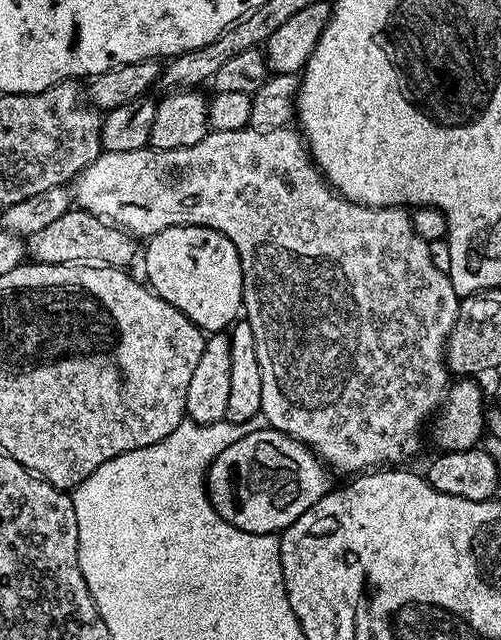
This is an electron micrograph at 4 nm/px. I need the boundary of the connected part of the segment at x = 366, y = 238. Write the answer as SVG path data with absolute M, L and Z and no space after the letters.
M250 127L237 131L209 131L201 143L173 151L148 147L137 151L102 152L92 165L82 169L75 178L73 201L86 213L118 225L139 239L150 239L155 234L178 225L209 227L230 239L243 268L242 312L249 327L253 327L253 339L257 339L257 363L261 367L261 412L268 419L270 428L309 446L328 470L351 473L347 475L359 475L380 467L395 467L418 455L419 448L423 445L423 424L427 420L428 424L438 414L449 389L445 350L447 337L455 326L461 298L453 291L450 276L433 267L433 259L429 259L429 243L415 233L411 213L406 208L374 209L346 201L323 180L302 132L291 127L273 131Z

